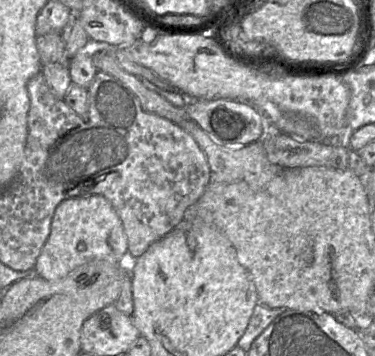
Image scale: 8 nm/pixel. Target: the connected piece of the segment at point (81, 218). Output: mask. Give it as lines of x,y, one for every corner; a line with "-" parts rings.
102,195
70,197
55,209
49,236
36,260
37,276
58,281
76,268
92,261
106,260
128,263
128,242
118,214

